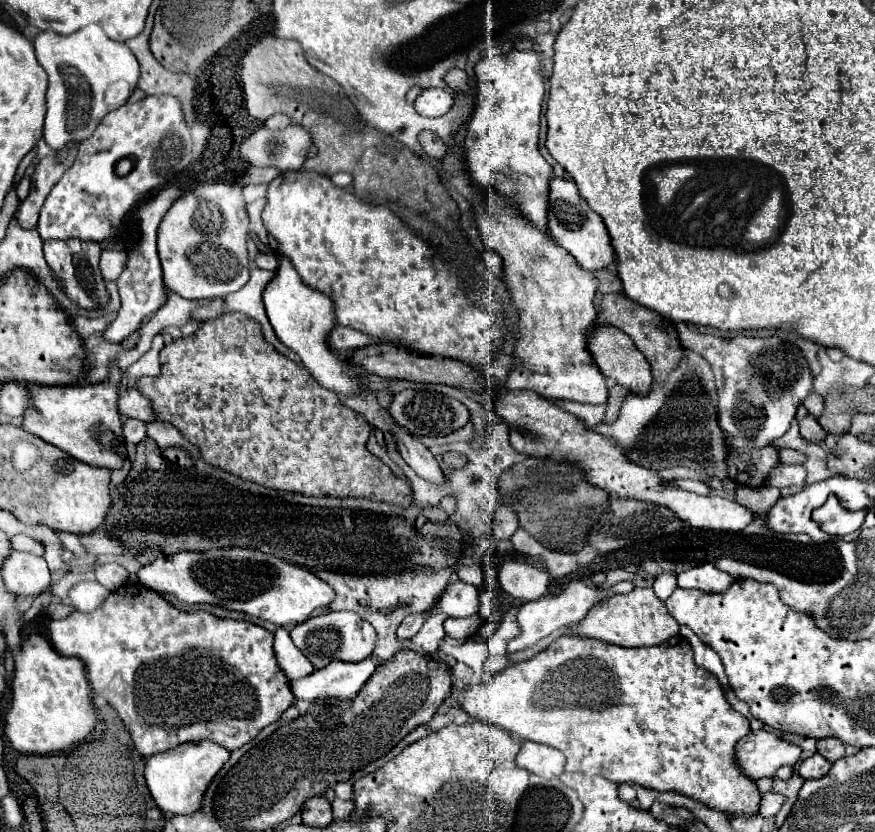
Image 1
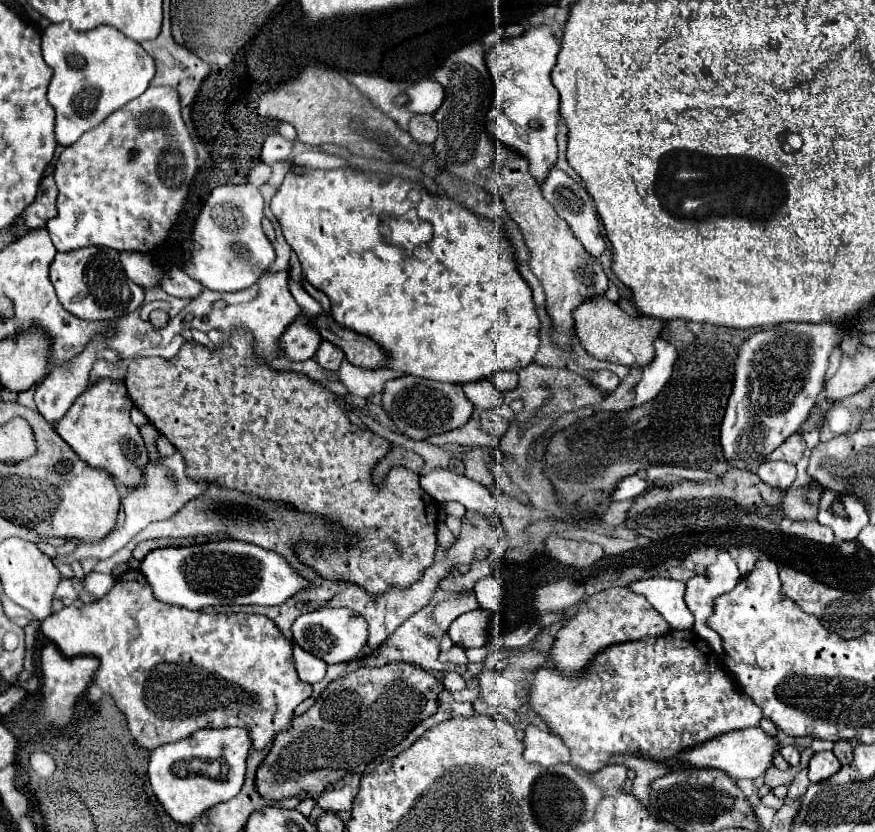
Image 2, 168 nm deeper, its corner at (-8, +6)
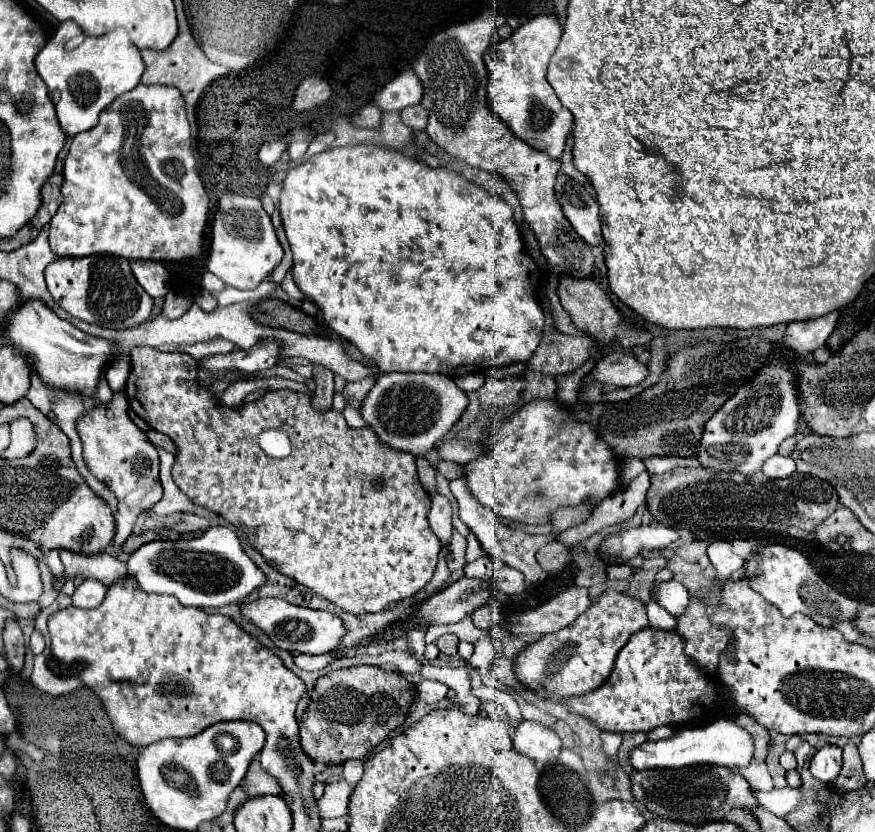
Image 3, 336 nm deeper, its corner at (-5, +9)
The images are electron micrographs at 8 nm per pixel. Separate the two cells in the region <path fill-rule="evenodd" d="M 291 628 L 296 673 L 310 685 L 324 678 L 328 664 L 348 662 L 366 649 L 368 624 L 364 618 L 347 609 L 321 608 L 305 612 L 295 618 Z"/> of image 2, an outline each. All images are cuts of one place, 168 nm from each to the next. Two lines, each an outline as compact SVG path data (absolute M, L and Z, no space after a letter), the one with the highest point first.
M321 608L305 612L295 618L291 628L293 644L324 660L327 665L353 660L366 649L368 624L364 618L347 609Z
M293 645L293 659L296 673L302 681L310 685L320 682L326 674L327 664L324 660Z

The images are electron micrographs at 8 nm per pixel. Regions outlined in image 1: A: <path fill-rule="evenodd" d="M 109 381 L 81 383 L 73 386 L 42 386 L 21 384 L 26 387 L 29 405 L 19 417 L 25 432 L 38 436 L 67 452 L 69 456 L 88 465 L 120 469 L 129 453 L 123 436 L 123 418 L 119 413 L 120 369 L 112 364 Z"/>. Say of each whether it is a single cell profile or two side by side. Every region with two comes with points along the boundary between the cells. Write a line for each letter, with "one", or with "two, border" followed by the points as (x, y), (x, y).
A: one

